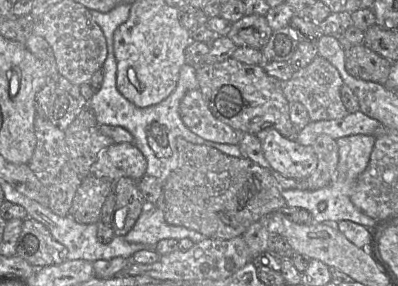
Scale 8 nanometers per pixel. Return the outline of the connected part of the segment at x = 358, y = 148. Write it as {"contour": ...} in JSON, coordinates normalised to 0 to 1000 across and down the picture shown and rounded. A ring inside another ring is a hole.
{"contour":[[[907,469],[867,476],[847,486],[852,559],[832,636],[822,650],[796,664],[746,657],[724,664],[706,661],[706,682],[714,692],[719,717],[771,734],[781,748],[786,769],[799,780],[847,780],[857,769],[877,769],[925,797],[927,818],[937,815],[950,783],[940,776],[942,769],[937,762],[907,741],[884,710],[879,699],[879,661],[897,622],[920,591],[942,493],[942,476]]]}

